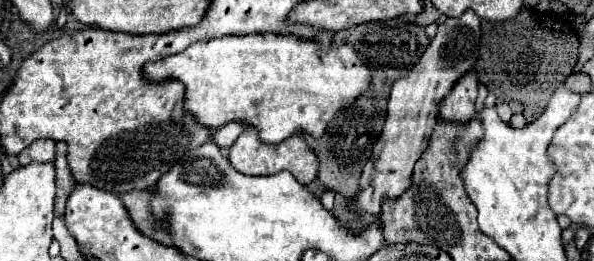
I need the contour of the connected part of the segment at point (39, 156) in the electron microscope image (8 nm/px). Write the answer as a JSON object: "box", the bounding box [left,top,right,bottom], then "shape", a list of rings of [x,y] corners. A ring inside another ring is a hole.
{"box":[17,139,55,165],"shape":[[[49,139],[35,141],[29,147],[25,147],[19,153],[17,159],[19,159],[21,165],[29,165],[33,161],[37,161],[37,163],[53,163],[55,161],[55,141],[49,141]]]}

